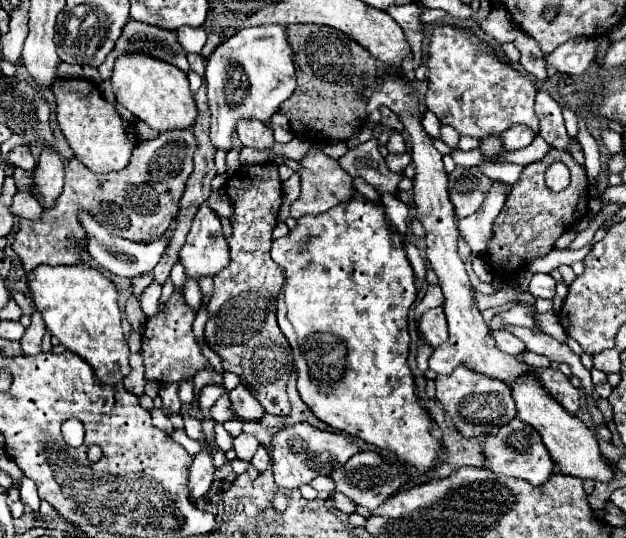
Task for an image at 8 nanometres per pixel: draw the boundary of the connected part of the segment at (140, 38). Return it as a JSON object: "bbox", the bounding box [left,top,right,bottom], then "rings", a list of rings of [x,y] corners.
{"bbox":[99,18,189,80],"rings":[[[129,18],[115,48],[109,52],[107,60],[99,66],[99,74],[103,80],[111,78],[115,60],[127,52],[153,56],[157,60],[163,60],[163,62],[169,62],[169,64],[181,68],[183,72],[189,72],[187,54],[185,54],[185,50],[181,50],[181,44],[177,42],[175,32],[165,30],[165,28],[157,28],[151,24],[141,24],[141,22]]]}

